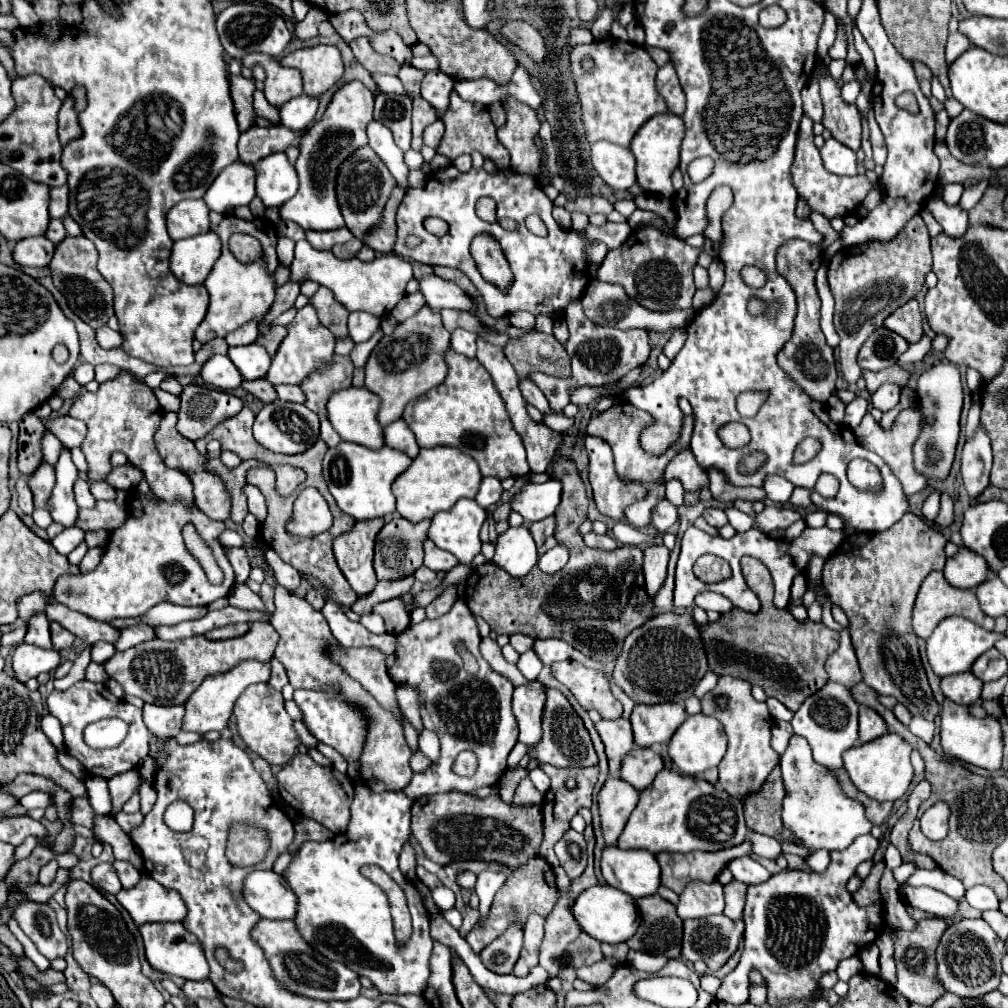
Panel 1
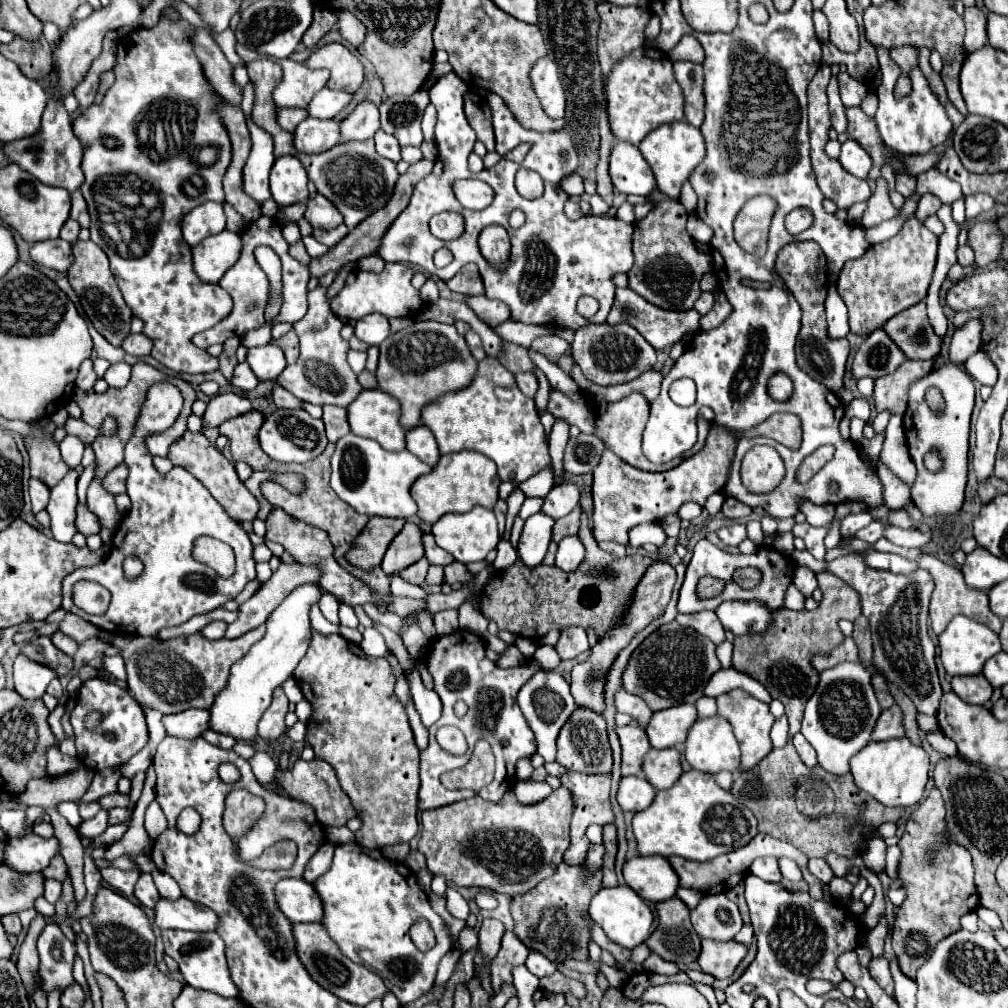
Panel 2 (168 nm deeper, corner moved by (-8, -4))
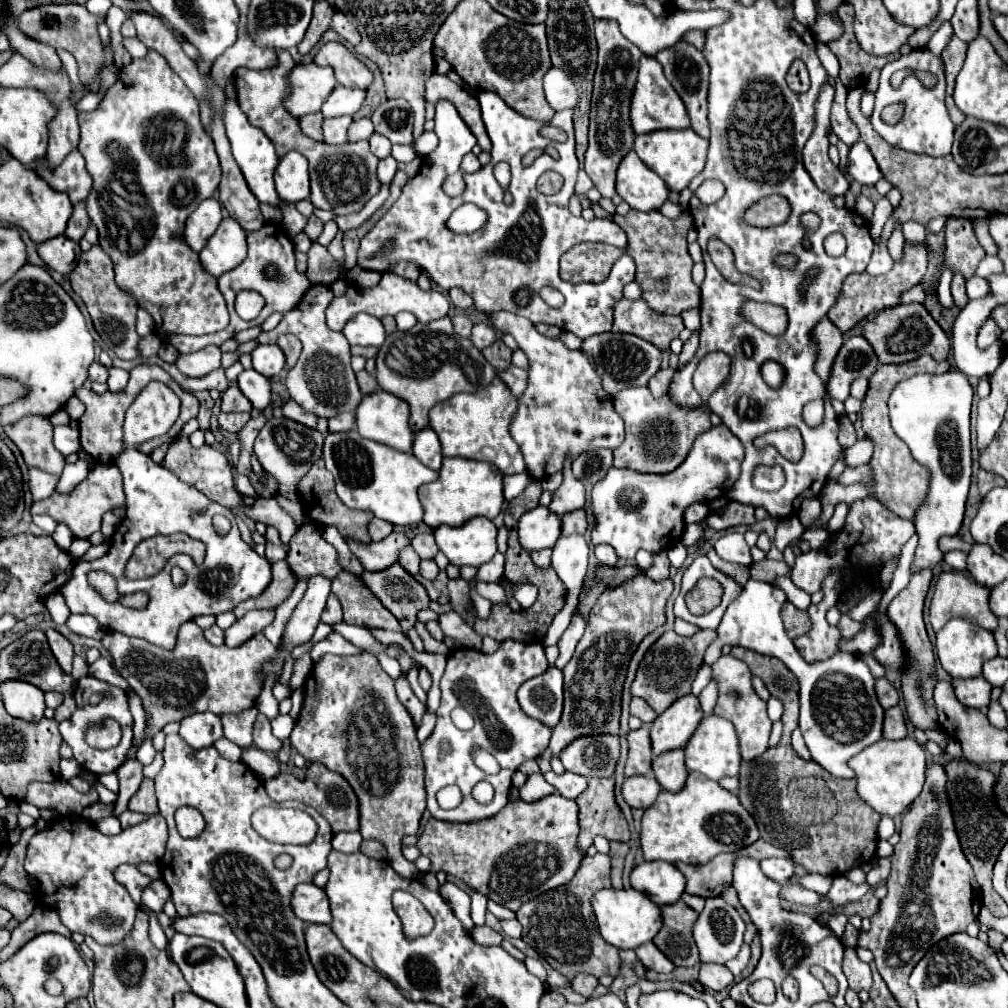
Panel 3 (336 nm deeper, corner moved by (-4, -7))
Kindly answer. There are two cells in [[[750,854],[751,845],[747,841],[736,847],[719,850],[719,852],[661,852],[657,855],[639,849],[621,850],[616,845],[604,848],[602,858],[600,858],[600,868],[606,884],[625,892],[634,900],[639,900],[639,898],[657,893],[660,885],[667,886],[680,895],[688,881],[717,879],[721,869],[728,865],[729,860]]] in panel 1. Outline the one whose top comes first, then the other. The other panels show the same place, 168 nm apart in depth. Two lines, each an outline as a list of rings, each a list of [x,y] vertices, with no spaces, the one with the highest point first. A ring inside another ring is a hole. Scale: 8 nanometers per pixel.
[[[744,841],[739,846],[719,852],[692,851],[688,853],[665,853],[655,855],[661,869],[661,885],[680,895],[688,881],[711,881],[717,879],[729,860],[751,854],[751,845]]]
[[[604,848],[600,868],[606,884],[639,900],[657,893],[661,885],[661,869],[655,854],[639,849]]]

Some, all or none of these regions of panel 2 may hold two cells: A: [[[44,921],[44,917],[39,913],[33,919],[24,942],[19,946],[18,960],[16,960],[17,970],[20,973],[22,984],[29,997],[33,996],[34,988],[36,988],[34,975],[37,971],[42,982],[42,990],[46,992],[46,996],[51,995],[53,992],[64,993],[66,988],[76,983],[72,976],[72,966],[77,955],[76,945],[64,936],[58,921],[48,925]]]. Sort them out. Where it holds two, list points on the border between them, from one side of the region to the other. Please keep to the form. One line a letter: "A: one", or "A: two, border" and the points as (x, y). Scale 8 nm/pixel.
A: two, border (46, 925), (36, 938), (37, 970)

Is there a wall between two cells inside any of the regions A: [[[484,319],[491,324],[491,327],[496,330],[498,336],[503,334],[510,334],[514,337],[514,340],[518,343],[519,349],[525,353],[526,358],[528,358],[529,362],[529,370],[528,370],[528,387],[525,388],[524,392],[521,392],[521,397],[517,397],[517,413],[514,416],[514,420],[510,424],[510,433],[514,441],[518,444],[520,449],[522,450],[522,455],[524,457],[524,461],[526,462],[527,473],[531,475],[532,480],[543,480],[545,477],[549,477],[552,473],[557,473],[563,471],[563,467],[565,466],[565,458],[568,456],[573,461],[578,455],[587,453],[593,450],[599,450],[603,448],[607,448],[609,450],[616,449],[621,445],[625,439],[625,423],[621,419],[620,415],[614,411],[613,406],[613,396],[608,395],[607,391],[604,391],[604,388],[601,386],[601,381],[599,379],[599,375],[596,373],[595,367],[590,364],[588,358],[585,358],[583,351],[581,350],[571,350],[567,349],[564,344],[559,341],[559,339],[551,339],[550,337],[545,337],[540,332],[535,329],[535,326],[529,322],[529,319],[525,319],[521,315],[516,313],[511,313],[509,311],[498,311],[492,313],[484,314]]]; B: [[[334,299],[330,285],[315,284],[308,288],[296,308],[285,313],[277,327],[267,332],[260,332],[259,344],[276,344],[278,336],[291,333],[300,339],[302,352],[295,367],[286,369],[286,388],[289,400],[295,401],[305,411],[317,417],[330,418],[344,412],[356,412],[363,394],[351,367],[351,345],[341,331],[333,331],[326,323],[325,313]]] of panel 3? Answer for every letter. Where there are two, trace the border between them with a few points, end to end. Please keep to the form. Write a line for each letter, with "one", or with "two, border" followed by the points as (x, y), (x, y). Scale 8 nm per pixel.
A: one
B: one

